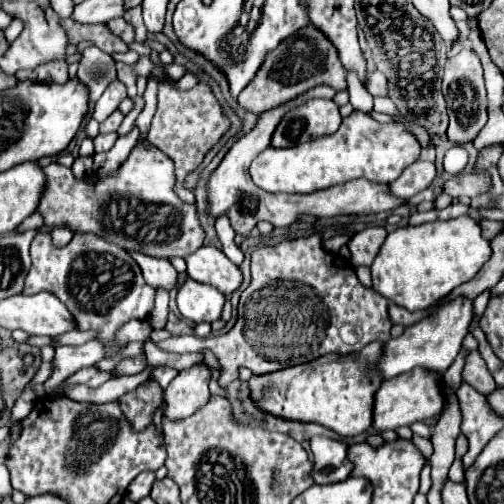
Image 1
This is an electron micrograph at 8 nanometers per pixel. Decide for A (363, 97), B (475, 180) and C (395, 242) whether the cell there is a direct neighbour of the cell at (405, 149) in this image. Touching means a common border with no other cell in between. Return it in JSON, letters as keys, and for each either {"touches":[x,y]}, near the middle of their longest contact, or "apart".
{"A":{"touches":[361,110]},"B":"apart","C":"apart"}

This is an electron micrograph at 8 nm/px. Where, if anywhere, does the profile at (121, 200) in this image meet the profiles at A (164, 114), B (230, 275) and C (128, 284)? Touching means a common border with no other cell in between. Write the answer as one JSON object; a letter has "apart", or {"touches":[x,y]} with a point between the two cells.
{"A":{"touches":[173,171]},"B":{"touches":[194,251]},"C":{"touches":[104,240]}}

